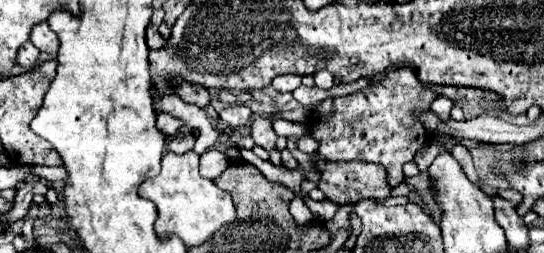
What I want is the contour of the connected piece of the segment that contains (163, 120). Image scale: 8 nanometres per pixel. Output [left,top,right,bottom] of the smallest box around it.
[157,112,183,136]

